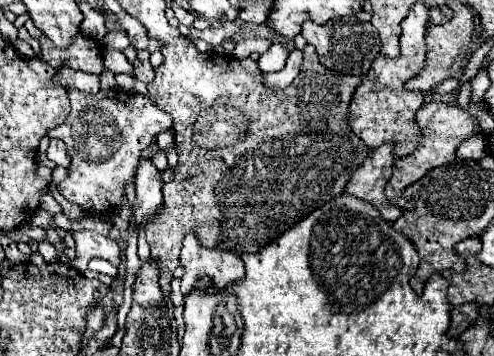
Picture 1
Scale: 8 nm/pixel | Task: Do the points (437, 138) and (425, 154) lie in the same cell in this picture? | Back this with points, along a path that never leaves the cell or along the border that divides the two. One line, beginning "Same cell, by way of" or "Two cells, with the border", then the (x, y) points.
Same cell, by way of (429, 143), (427, 152)

